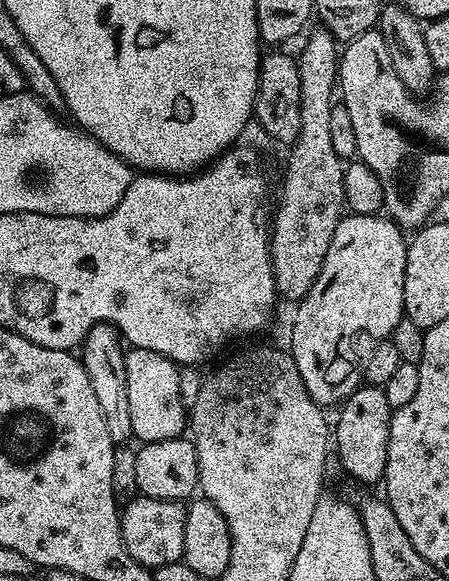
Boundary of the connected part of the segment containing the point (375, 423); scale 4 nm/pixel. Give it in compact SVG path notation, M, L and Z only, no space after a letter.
M369 384L359 385L358 389L341 403L338 412L338 423L335 421L332 426L332 446L335 451L338 449L339 464L358 482L381 483L386 477L392 413L385 389Z

